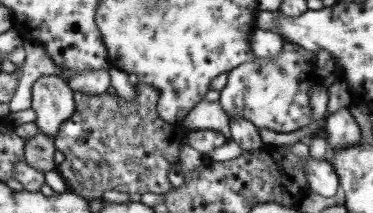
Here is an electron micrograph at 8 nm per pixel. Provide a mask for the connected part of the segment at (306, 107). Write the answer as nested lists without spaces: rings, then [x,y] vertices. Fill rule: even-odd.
[[[285,39],[282,52],[276,58],[257,57],[252,62],[245,62],[228,73],[227,83],[221,90],[218,105],[226,111],[228,117],[248,118],[256,129],[268,129],[276,133],[291,133],[313,123],[313,112],[310,99],[314,86],[322,85],[316,71],[316,52]]]

